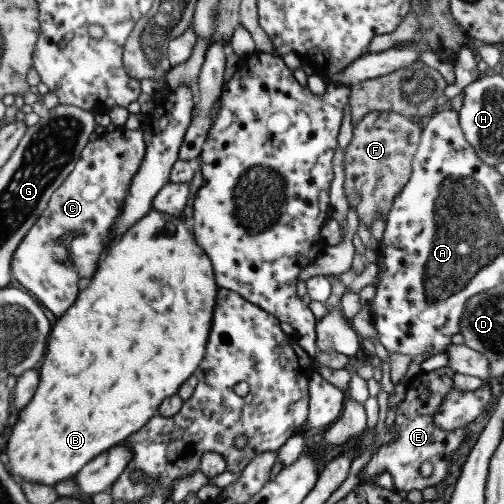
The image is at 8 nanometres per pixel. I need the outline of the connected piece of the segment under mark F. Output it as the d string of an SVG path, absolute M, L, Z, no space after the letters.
M372 111L355 124L353 137L343 158L343 170L345 174L344 192L348 200L349 208L358 215L360 224L365 224L368 229L376 218L384 218L388 221L390 208L394 198L400 194L400 190L406 186L410 174L412 174L412 160L420 146L420 136L423 128L412 118L398 114L396 111Z

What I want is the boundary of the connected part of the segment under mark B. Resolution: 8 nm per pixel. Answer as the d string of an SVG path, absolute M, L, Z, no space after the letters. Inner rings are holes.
M150 209L144 217L136 221L120 238L109 246L108 252L98 262L98 268L94 272L94 278L88 288L80 291L78 298L64 311L64 314L52 324L49 333L49 341L45 356L41 361L40 380L34 397L18 413L18 419L12 426L12 433L3 450L5 466L9 473L15 478L22 478L36 484L53 486L58 482L72 479L74 474L84 469L94 458L102 455L107 449L111 449L118 443L130 437L132 433L140 430L144 424L157 414L160 404L166 399L177 395L180 386L190 381L198 369L198 364L203 362L206 353L206 342L210 334L210 324L214 317L214 305L216 305L216 293L218 293L214 268L208 256L198 246L195 238L190 234L181 219L173 219L168 213ZM164 312L170 312L170 316L160 316Z

